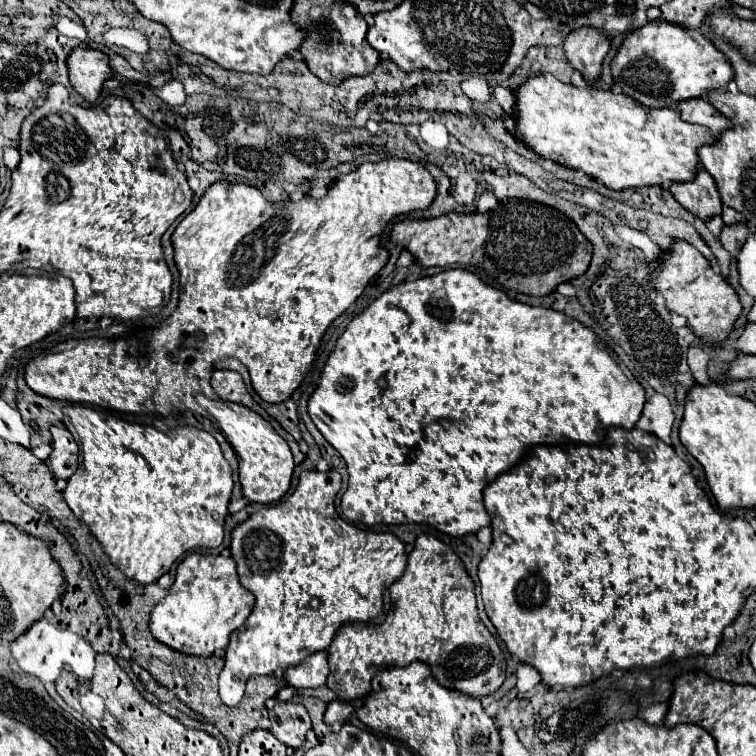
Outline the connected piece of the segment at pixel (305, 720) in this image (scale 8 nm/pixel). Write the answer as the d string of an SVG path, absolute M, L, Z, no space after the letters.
M281 702L269 710L271 732L277 740L291 748L301 748L305 742L305 734L311 728L311 718L303 704L295 702Z

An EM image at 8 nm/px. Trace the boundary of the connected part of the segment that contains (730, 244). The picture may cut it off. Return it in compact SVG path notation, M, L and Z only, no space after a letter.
M737 222L737 224L725 224L721 234L719 234L719 240L721 244L729 250L731 256L737 254L737 250L741 248L741 244L747 240L749 236L749 226L745 222Z

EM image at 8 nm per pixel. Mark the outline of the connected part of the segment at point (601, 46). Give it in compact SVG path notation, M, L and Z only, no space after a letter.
M583 26L583 30L573 30L565 38L567 60L579 70L587 80L595 80L601 72L601 62L611 48L611 40L601 30Z

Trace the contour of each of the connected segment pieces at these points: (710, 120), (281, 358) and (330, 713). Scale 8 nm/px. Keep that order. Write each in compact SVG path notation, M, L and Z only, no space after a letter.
M703 98L679 102L679 114L683 120L687 120L691 124L701 124L715 134L719 134L719 130L727 130L727 126L731 126L731 122Z
M401 158L361 164L329 186L329 192L319 200L303 198L301 202L269 204L255 186L225 180L215 182L171 236L181 284L175 312L145 340L135 336L131 340L87 338L61 342L29 361L25 366L25 382L39 396L75 404L85 402L121 414L201 414L225 434L237 452L243 496L259 504L277 502L291 486L295 468L291 450L265 418L261 420L247 406L219 400L209 384L213 366L223 358L243 360L255 392L265 402L285 402L309 372L329 324L361 296L369 280L387 262L389 254L379 246L387 222L397 214L427 208L435 194L437 186L431 174L421 164Z
M333 700L333 702L327 706L325 722L327 722L329 726L333 726L333 724L345 724L351 714L353 714L353 706L351 706L349 702Z

